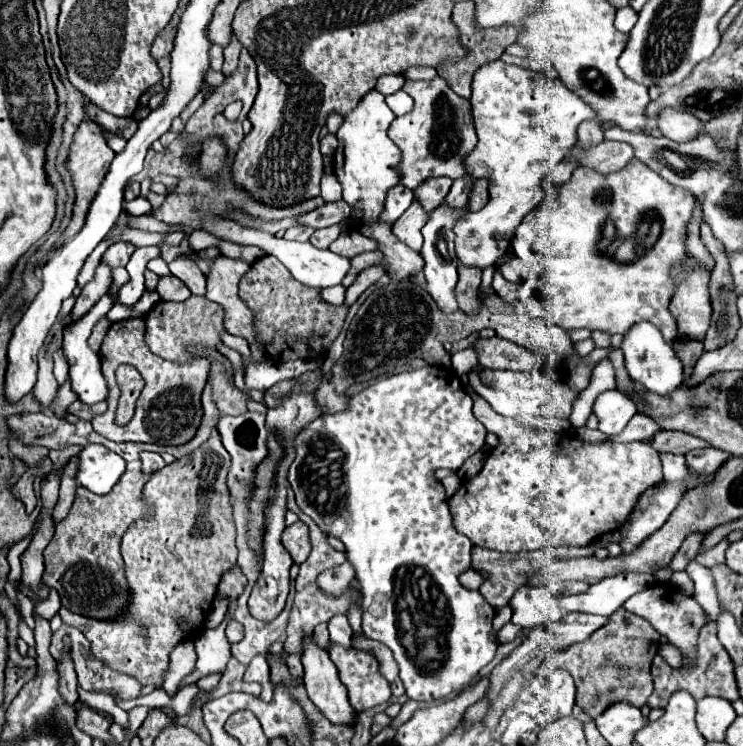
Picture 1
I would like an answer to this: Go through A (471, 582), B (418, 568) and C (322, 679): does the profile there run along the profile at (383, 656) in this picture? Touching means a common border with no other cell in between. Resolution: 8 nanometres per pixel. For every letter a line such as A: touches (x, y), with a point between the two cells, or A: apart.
A: apart
B: touches (393, 658)
C: apart

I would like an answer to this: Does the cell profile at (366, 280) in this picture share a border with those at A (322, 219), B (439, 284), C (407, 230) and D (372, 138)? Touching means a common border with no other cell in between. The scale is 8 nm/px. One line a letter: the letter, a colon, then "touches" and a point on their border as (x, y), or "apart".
A: apart
B: apart
C: apart
D: touches (381, 267)

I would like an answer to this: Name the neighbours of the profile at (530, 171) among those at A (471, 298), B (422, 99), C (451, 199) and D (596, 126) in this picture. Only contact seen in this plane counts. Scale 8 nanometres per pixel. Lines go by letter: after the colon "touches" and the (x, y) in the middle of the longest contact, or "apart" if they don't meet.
A: touches (470, 266)
B: touches (475, 134)
C: touches (469, 177)
D: touches (577, 128)

